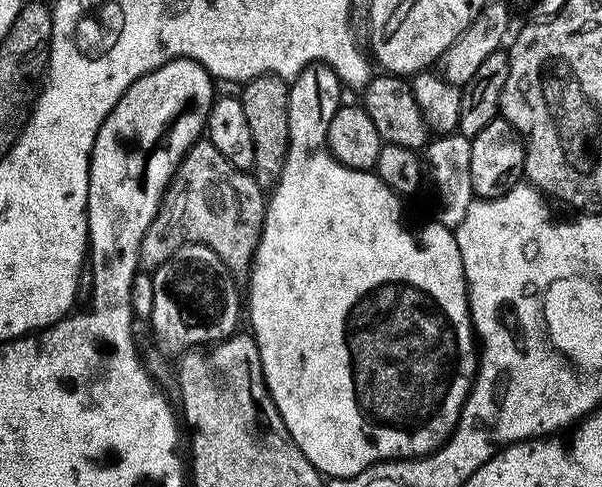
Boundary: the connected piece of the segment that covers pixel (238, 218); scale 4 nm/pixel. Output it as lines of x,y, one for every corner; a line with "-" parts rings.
201,139
185,155
185,159
175,172
171,186
163,196
159,214
153,219
139,252
139,267
143,271
154,271
173,261
186,245
204,245
225,263
225,267
237,279
250,278
251,268
255,265
255,256
263,238
263,228
267,218
265,191
255,181
250,172
233,167
210,139

